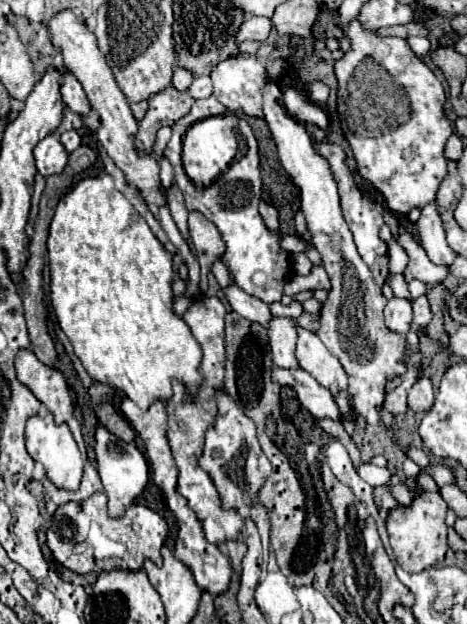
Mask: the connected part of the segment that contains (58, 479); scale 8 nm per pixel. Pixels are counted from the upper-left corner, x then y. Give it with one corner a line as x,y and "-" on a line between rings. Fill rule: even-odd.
51,414
45,416
31,416
27,420
27,428
25,428
25,448
29,452
29,456
35,462
41,462
45,468
45,474
49,478
49,482
55,488
61,490
69,490
69,492
77,492
79,482
81,482
81,474
83,474
83,460
79,454
79,448
69,432
67,424
57,426
53,422

